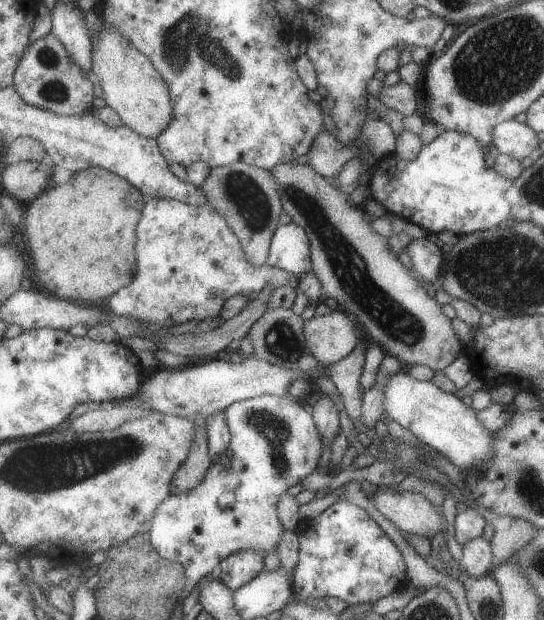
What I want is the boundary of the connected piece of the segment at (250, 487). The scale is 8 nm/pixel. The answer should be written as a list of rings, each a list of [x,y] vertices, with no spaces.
[[[265,394],[245,401],[235,402],[225,410],[227,422],[233,433],[231,457],[233,466],[227,468],[222,463],[211,466],[205,482],[187,494],[173,495],[159,506],[152,530],[155,548],[167,559],[181,562],[187,568],[189,586],[183,599],[186,600],[199,582],[220,569],[225,558],[243,550],[257,550],[265,558],[278,552],[287,531],[281,516],[279,502],[297,484],[301,484],[317,468],[321,456],[321,435],[313,424],[310,408],[294,396]]]

